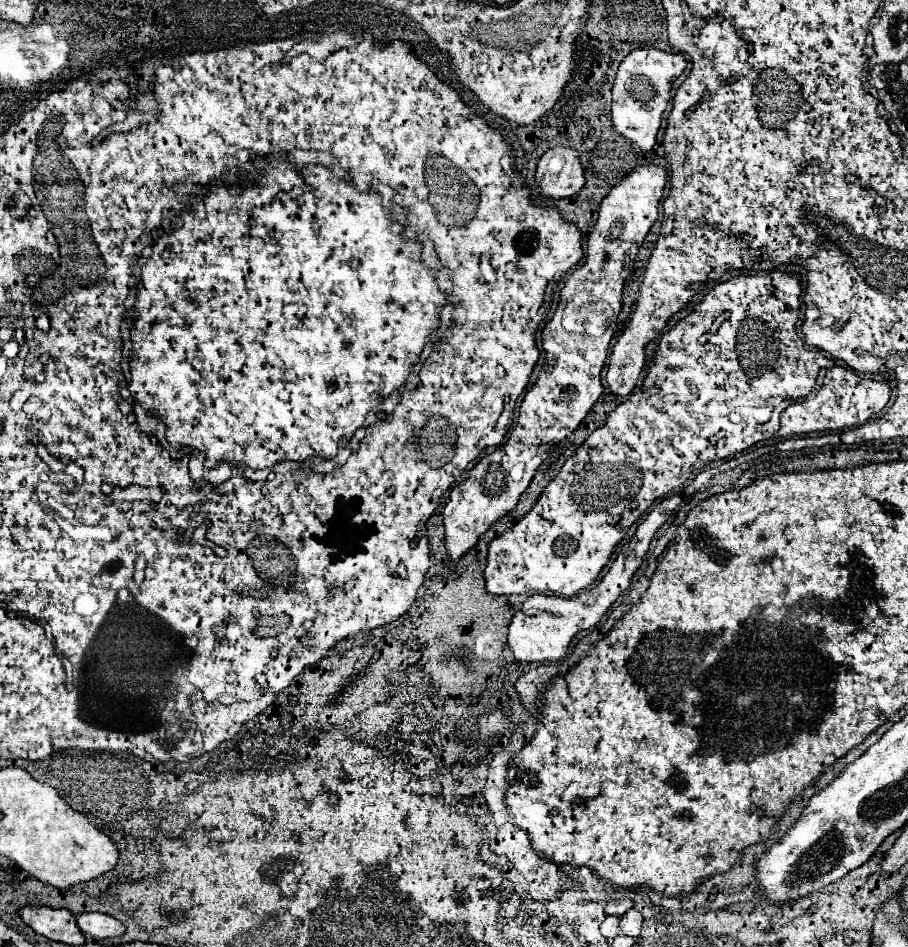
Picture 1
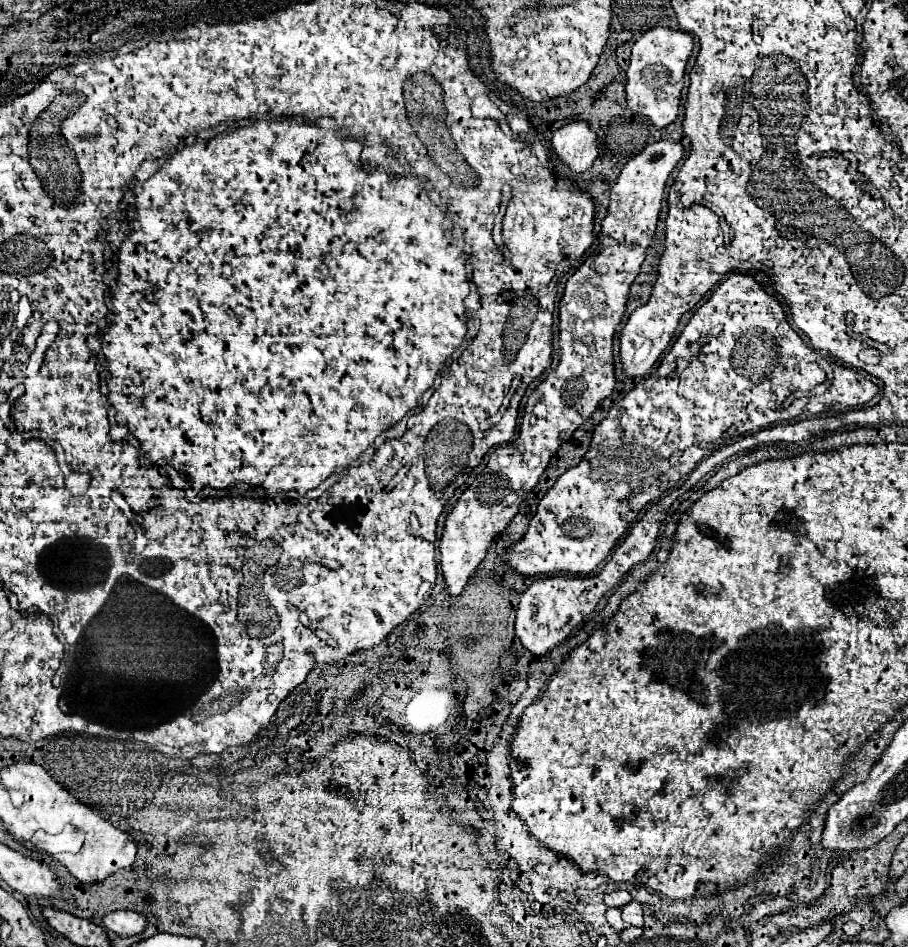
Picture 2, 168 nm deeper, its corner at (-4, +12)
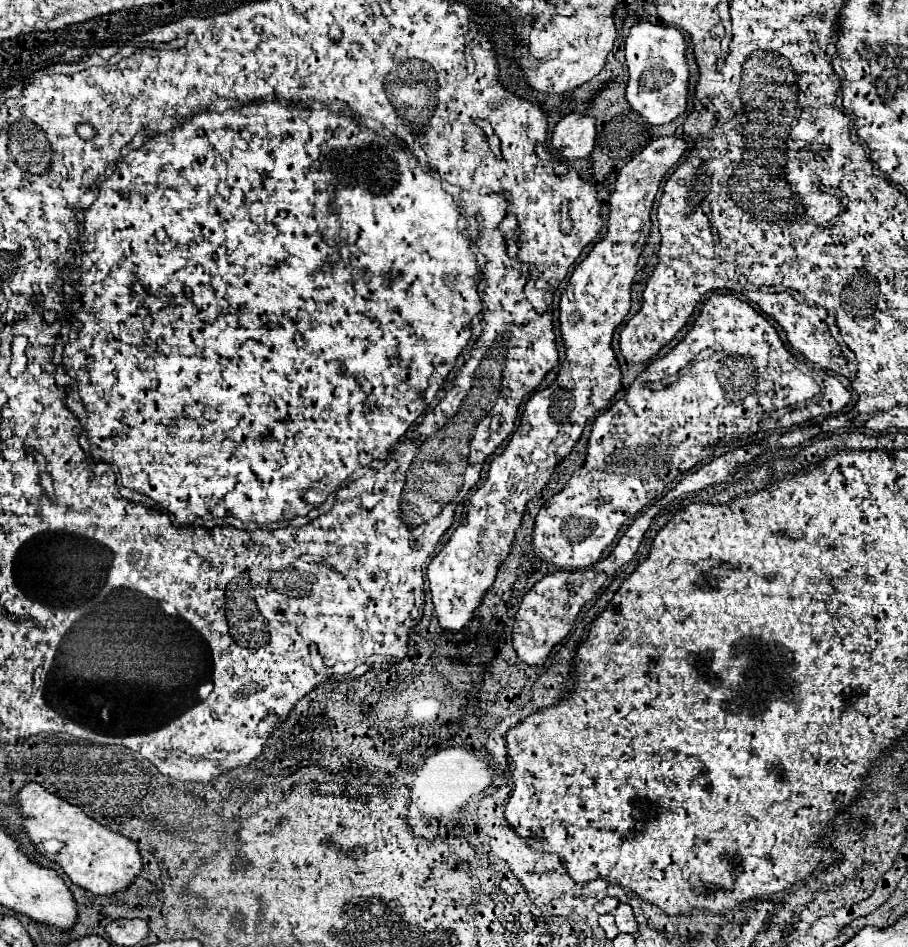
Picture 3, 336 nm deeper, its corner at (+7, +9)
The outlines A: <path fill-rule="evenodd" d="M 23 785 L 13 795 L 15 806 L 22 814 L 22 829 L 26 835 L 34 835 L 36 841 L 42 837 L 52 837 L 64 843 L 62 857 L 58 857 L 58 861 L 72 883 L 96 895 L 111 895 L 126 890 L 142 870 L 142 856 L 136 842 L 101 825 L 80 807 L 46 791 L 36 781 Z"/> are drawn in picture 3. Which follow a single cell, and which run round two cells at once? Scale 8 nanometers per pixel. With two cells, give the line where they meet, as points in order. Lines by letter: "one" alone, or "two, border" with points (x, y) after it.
A: one

